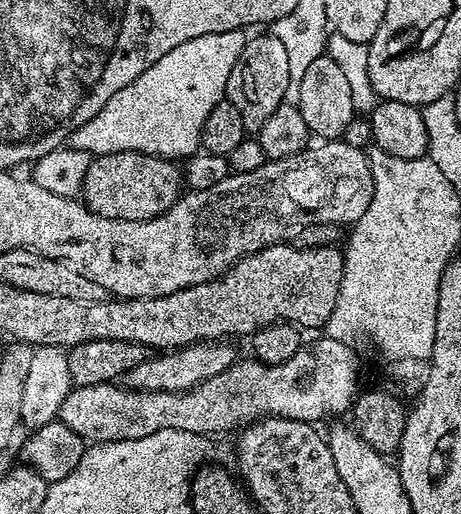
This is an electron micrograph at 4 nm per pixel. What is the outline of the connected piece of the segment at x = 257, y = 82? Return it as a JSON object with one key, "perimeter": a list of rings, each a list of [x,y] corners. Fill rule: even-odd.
{"perimeter":[[[271,34],[249,35],[245,39],[242,54],[238,54],[238,62],[234,62],[234,70],[230,70],[230,78],[226,82],[226,99],[232,103],[234,110],[238,110],[245,133],[259,133],[262,122],[266,122],[266,118],[270,118],[270,114],[274,114],[274,110],[278,110],[278,106],[285,103],[289,86],[290,58],[287,57],[282,42],[278,42],[278,38],[274,38]]]}

